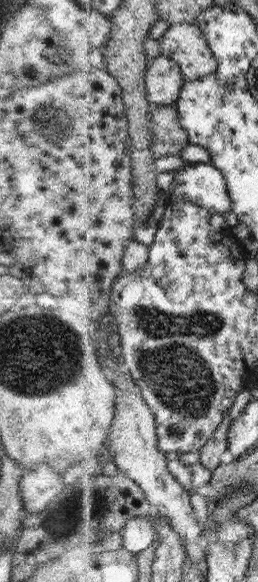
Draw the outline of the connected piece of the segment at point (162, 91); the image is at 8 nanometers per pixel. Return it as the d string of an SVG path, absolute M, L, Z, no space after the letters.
M160 54L149 66L146 84L149 101L156 107L176 104L185 88L181 64L168 55Z

